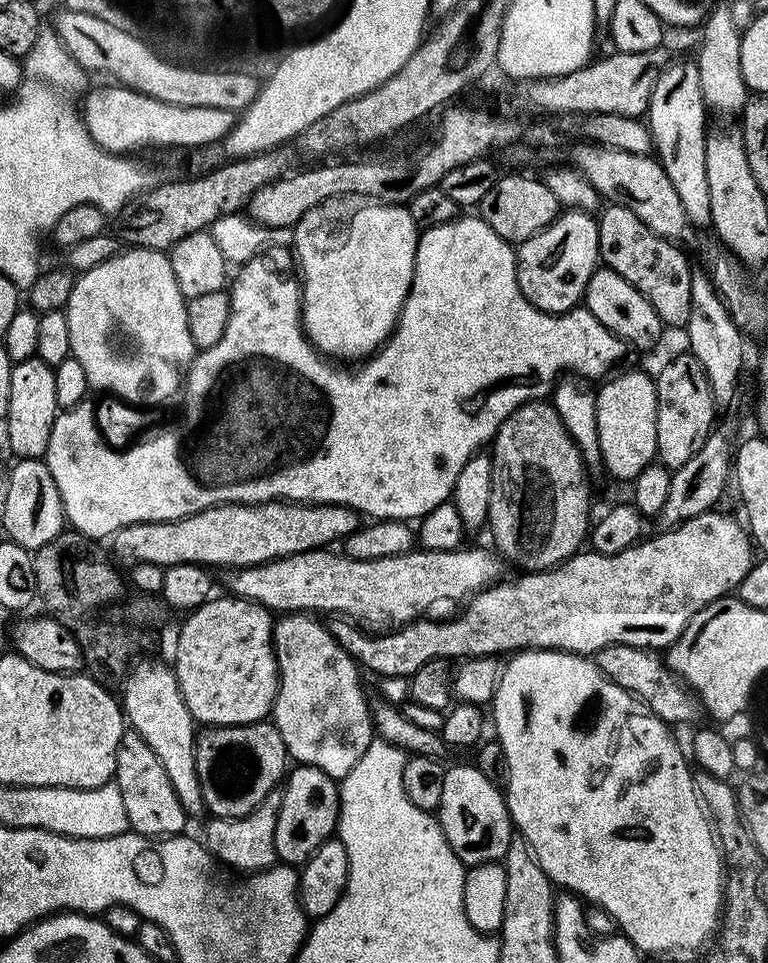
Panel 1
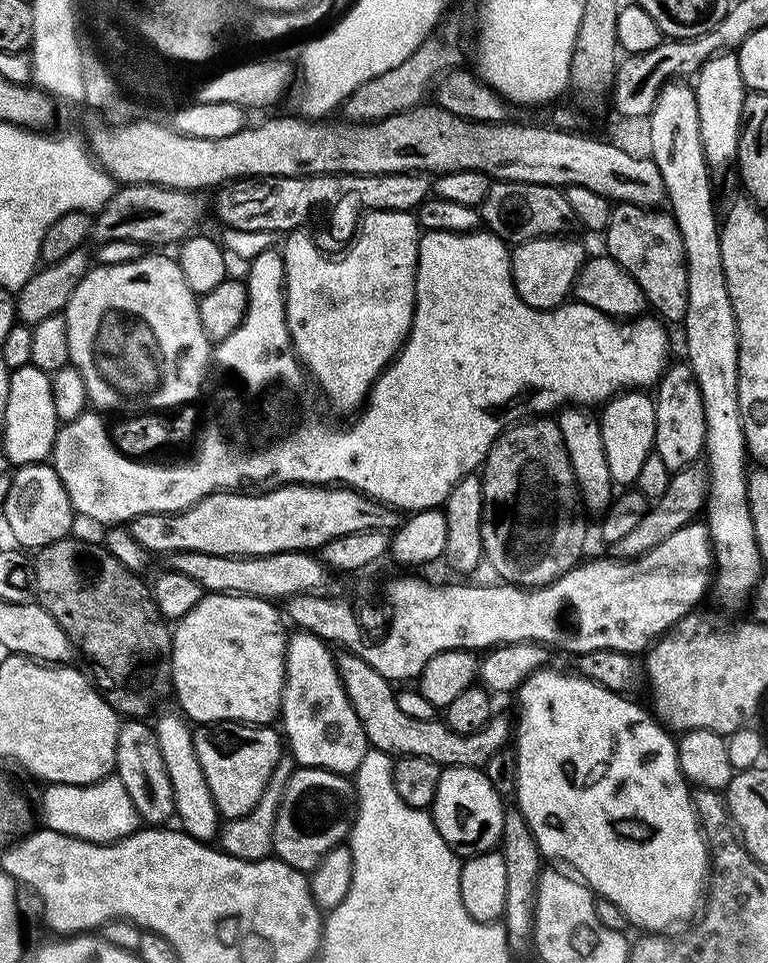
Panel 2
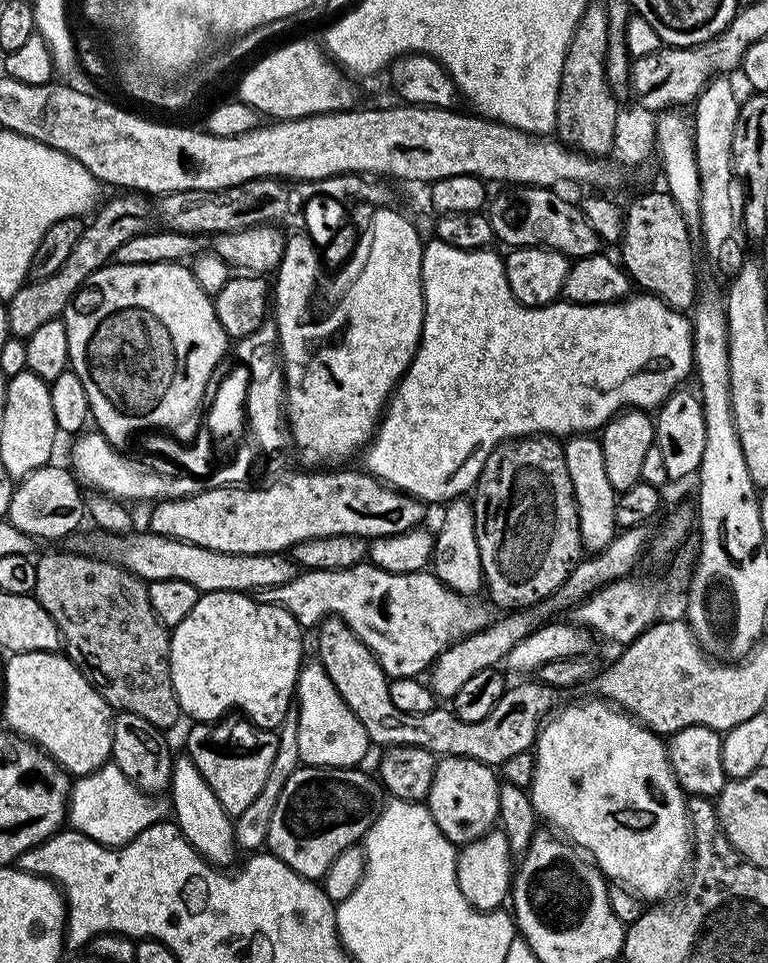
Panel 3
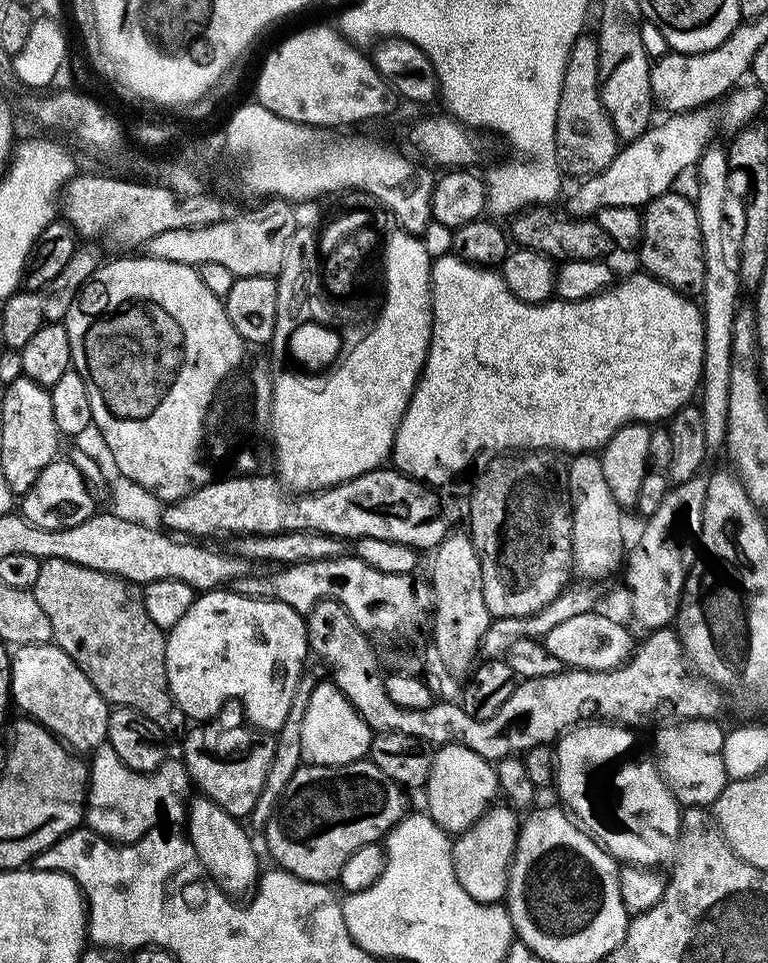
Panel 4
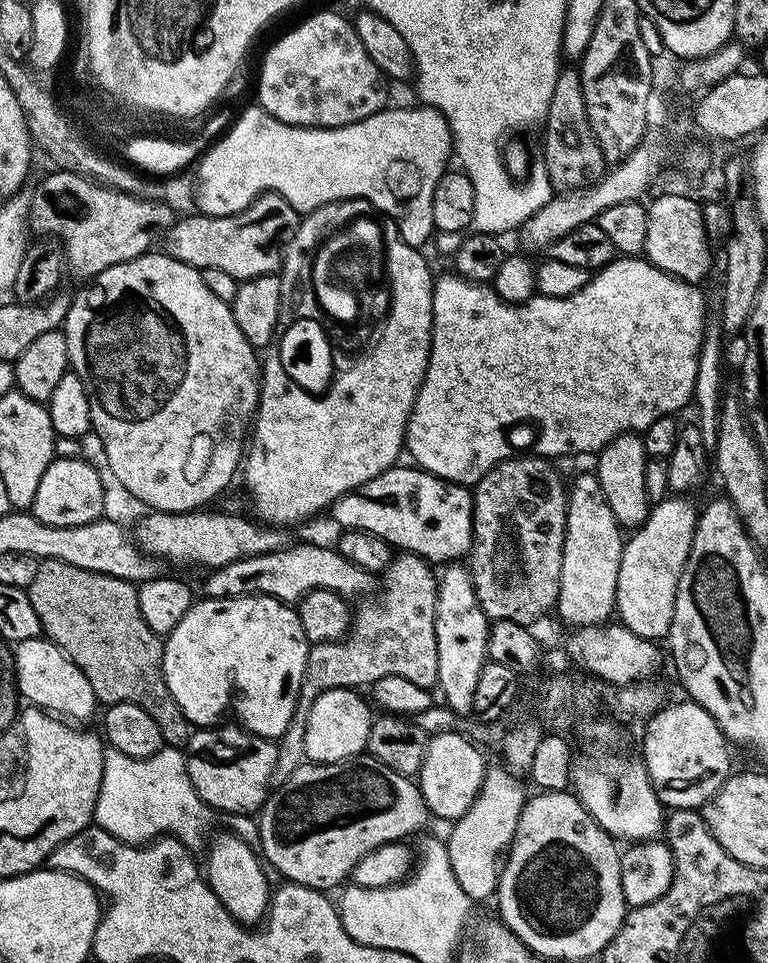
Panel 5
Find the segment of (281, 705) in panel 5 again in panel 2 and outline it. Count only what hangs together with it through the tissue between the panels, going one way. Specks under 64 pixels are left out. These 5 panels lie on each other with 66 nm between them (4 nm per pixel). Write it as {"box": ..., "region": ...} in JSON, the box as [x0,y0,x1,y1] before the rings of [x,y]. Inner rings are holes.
{"box":[170,592,289,726],"region":[[[217,592],[206,594],[190,614],[175,621],[170,688],[189,721],[201,725],[235,720],[268,726],[279,717],[289,633],[284,632],[285,617],[276,608],[271,600]]]}

